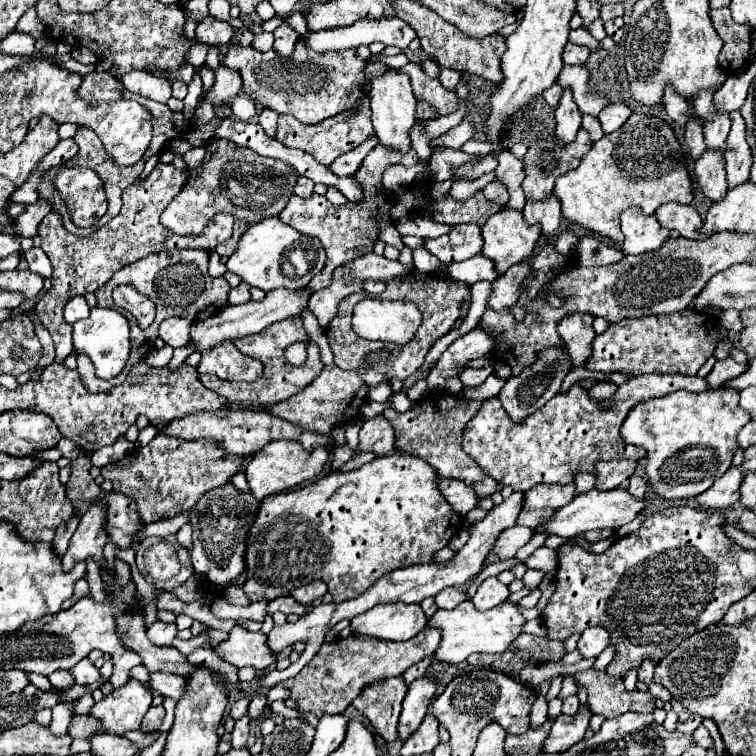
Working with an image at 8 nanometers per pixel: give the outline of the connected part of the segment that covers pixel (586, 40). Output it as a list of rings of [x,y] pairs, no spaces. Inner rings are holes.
[[[583,27],[571,30],[569,32],[568,40],[577,45],[587,46],[591,52],[599,52],[602,50],[599,46],[599,42]]]

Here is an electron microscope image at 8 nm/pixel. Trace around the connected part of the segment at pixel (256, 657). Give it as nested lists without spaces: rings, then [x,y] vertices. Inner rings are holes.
[[[235,627],[229,631],[229,639],[223,641],[215,653],[225,659],[227,663],[233,663],[235,667],[251,665],[255,669],[267,669],[271,663],[277,661],[277,655],[269,651],[267,635],[261,631],[251,633],[243,627]]]

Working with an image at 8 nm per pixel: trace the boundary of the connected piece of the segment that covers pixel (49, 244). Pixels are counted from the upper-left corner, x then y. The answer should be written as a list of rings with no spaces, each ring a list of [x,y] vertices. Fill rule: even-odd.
[[[157,163],[157,167],[151,171],[151,177],[147,181],[135,181],[123,191],[123,207],[121,213],[103,225],[101,229],[93,231],[89,237],[77,237],[61,225],[61,217],[51,211],[39,225],[39,237],[41,237],[41,249],[49,257],[53,265],[53,277],[51,277],[51,289],[49,299],[47,293],[45,297],[35,305],[35,315],[41,319],[41,323],[47,327],[55,341],[57,349],[57,363],[63,363],[71,353],[73,353],[73,339],[71,339],[71,325],[65,323],[63,318],[63,309],[69,299],[75,295],[85,295],[89,291],[97,291],[103,287],[117,269],[147,257],[149,253],[159,253],[159,251],[171,251],[171,249],[205,249],[213,251],[219,243],[231,237],[233,231],[233,215],[217,213],[205,231],[201,235],[173,235],[167,227],[161,227],[159,215],[167,207],[169,201],[181,191],[181,187],[189,181],[189,169],[179,171],[173,165],[163,165]],[[151,185],[151,187],[149,187]],[[165,189],[165,191],[163,191]]]

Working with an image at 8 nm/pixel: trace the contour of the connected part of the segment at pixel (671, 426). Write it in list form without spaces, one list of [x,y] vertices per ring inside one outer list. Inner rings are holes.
[[[713,389],[705,393],[691,393],[691,391],[675,391],[671,395],[649,399],[633,407],[629,411],[623,427],[621,437],[625,443],[639,445],[647,451],[647,477],[651,481],[653,491],[663,499],[687,499],[697,497],[703,491],[707,491],[709,485],[713,485],[715,479],[719,479],[729,467],[735,451],[739,449],[737,433],[749,423],[749,413],[745,413],[739,407],[739,391],[727,389]]]

